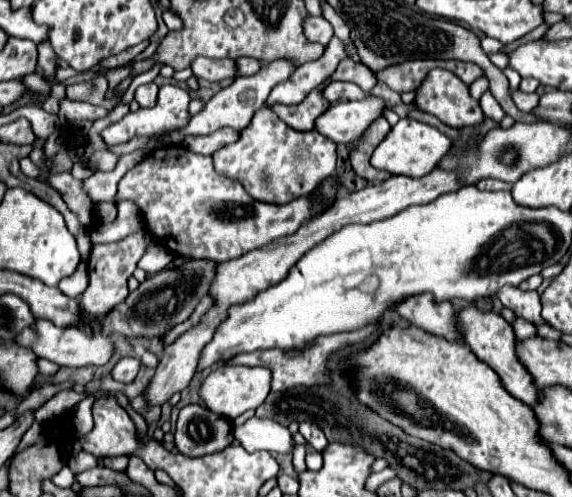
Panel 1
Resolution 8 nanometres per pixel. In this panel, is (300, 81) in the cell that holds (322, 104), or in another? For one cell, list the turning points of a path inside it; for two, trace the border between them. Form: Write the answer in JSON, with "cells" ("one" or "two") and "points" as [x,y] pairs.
{"cells":"two","points":[[269,106],[276,103],[283,103],[284,105],[298,104],[306,98],[308,93],[320,89]]}

